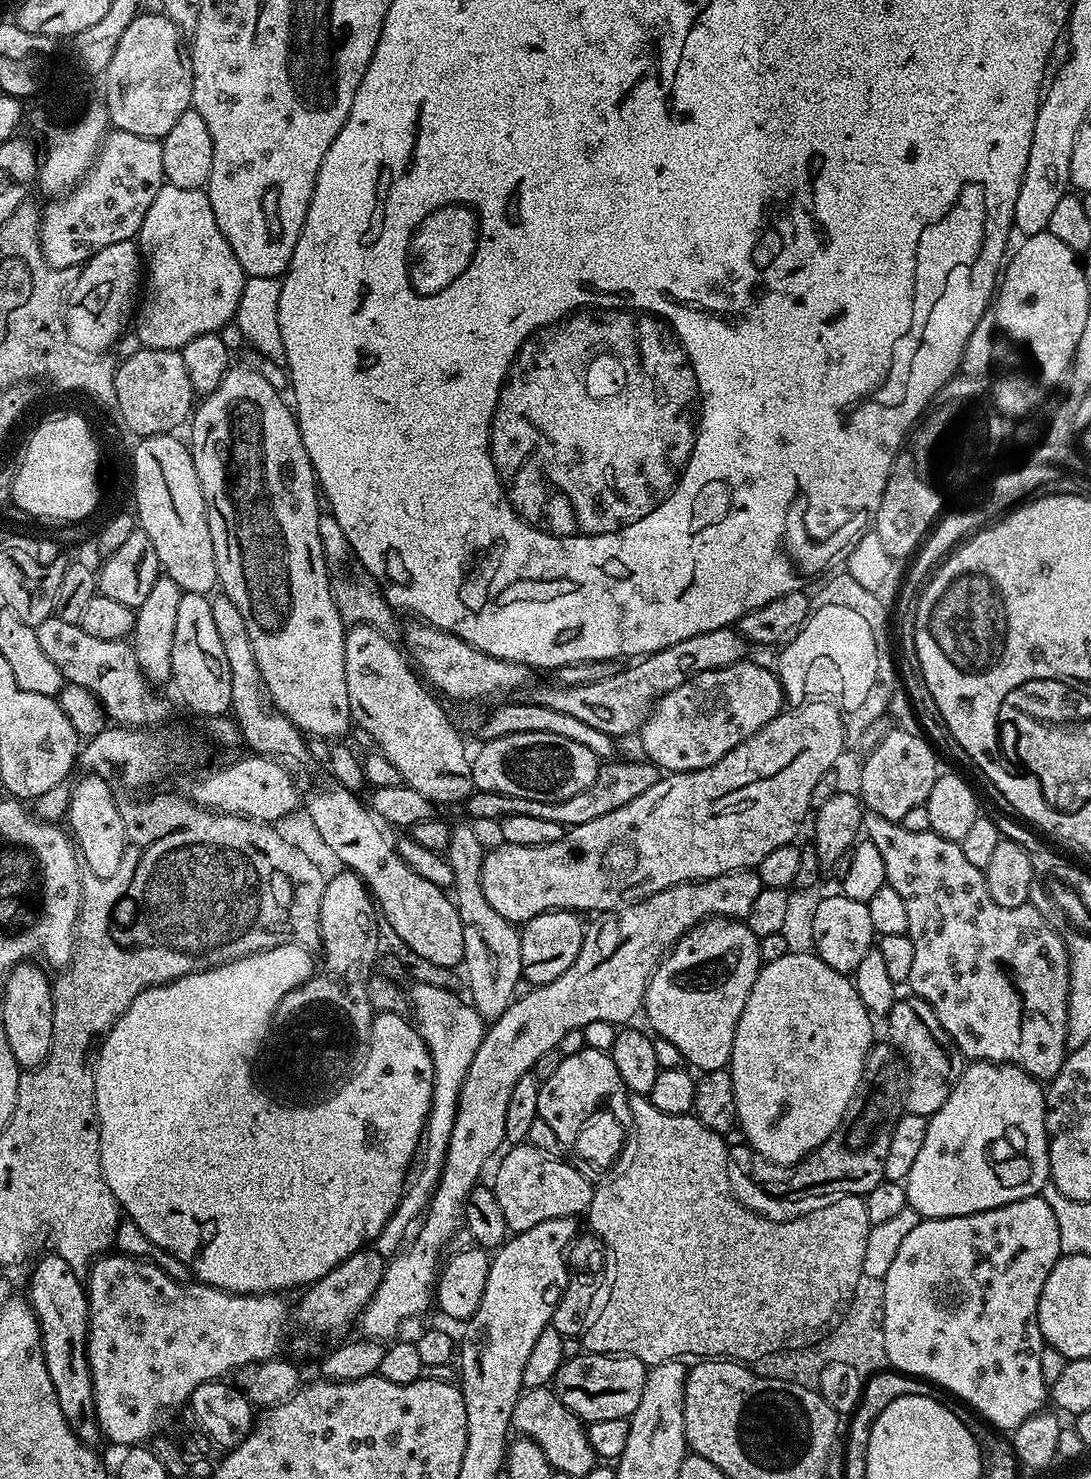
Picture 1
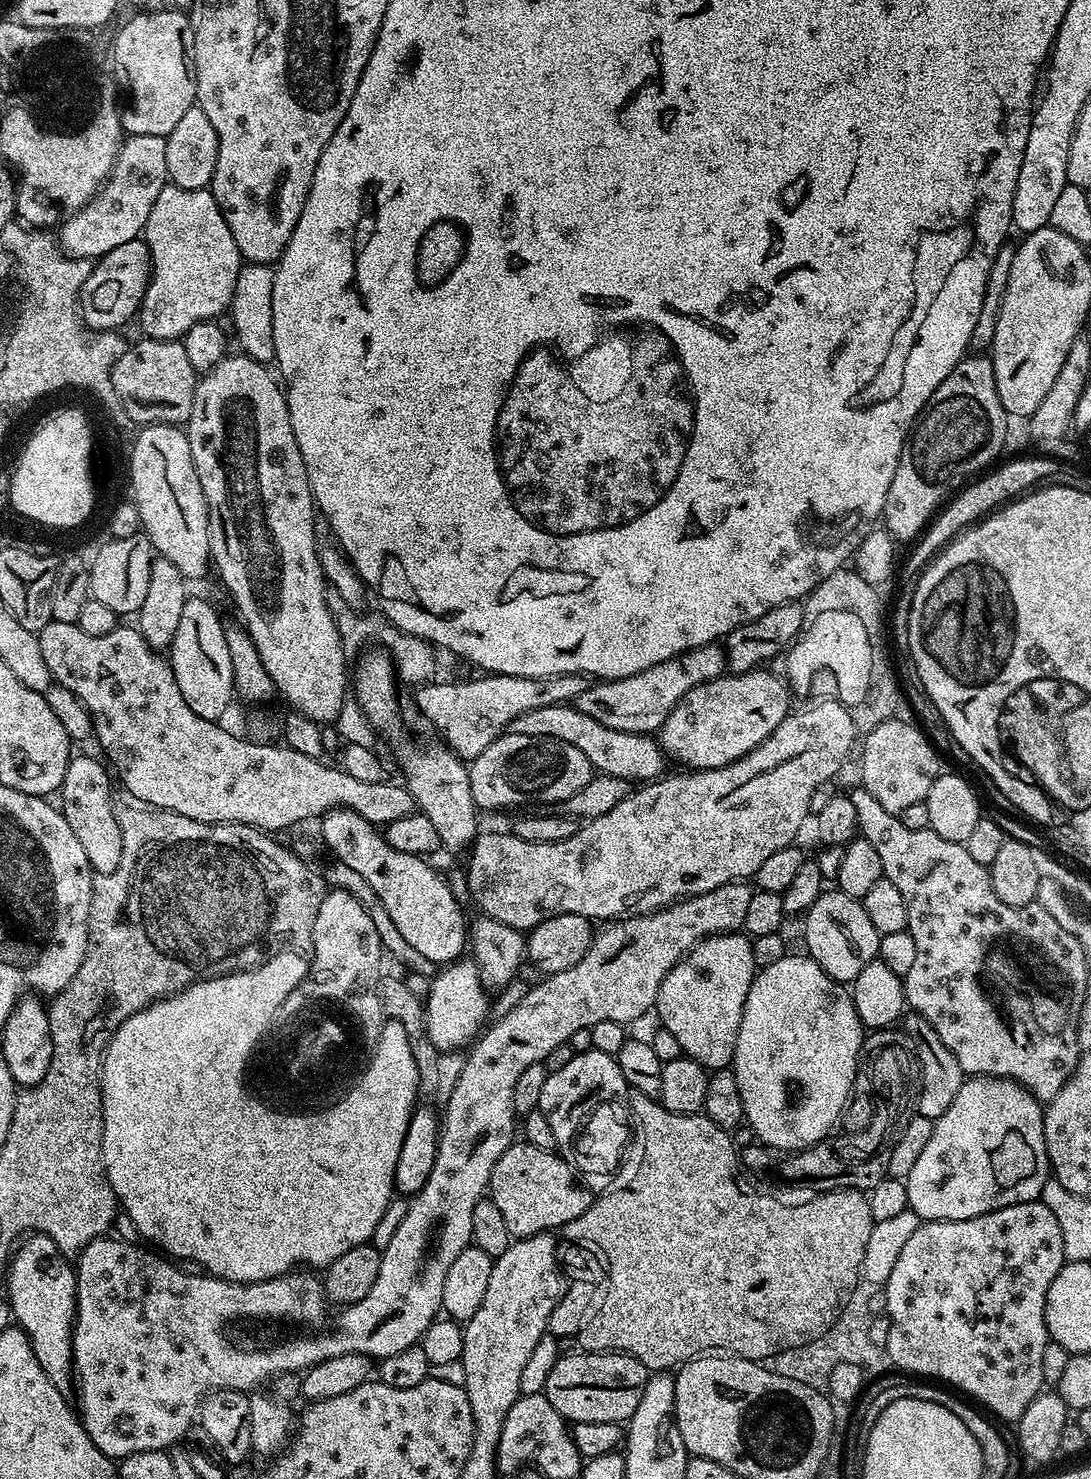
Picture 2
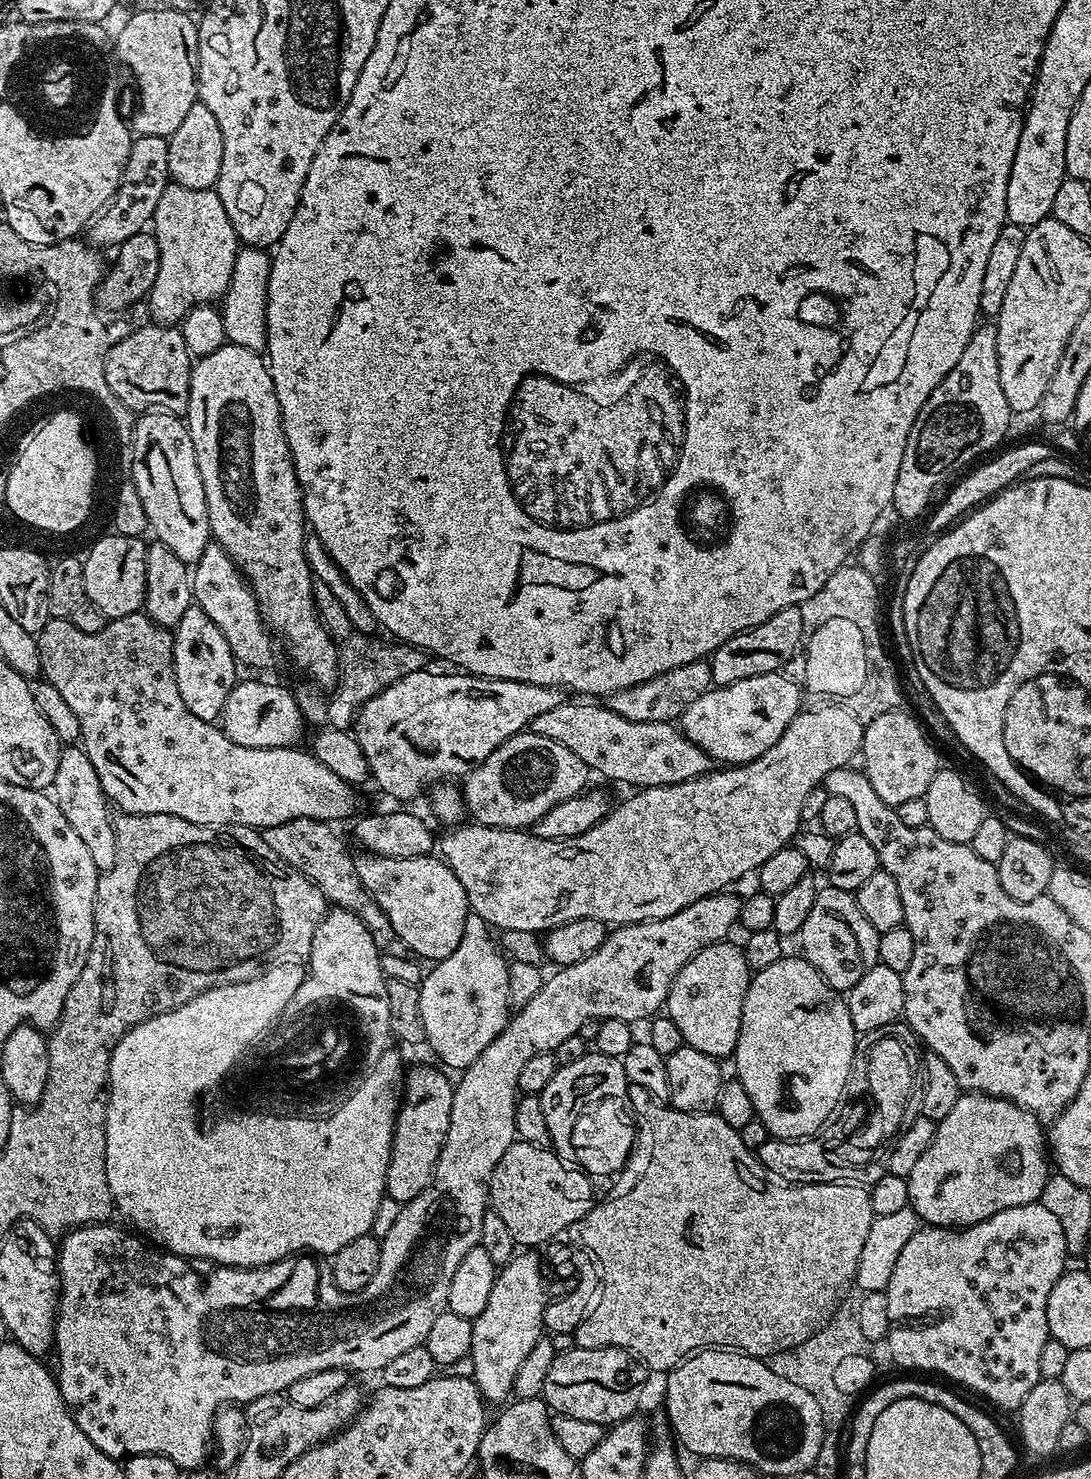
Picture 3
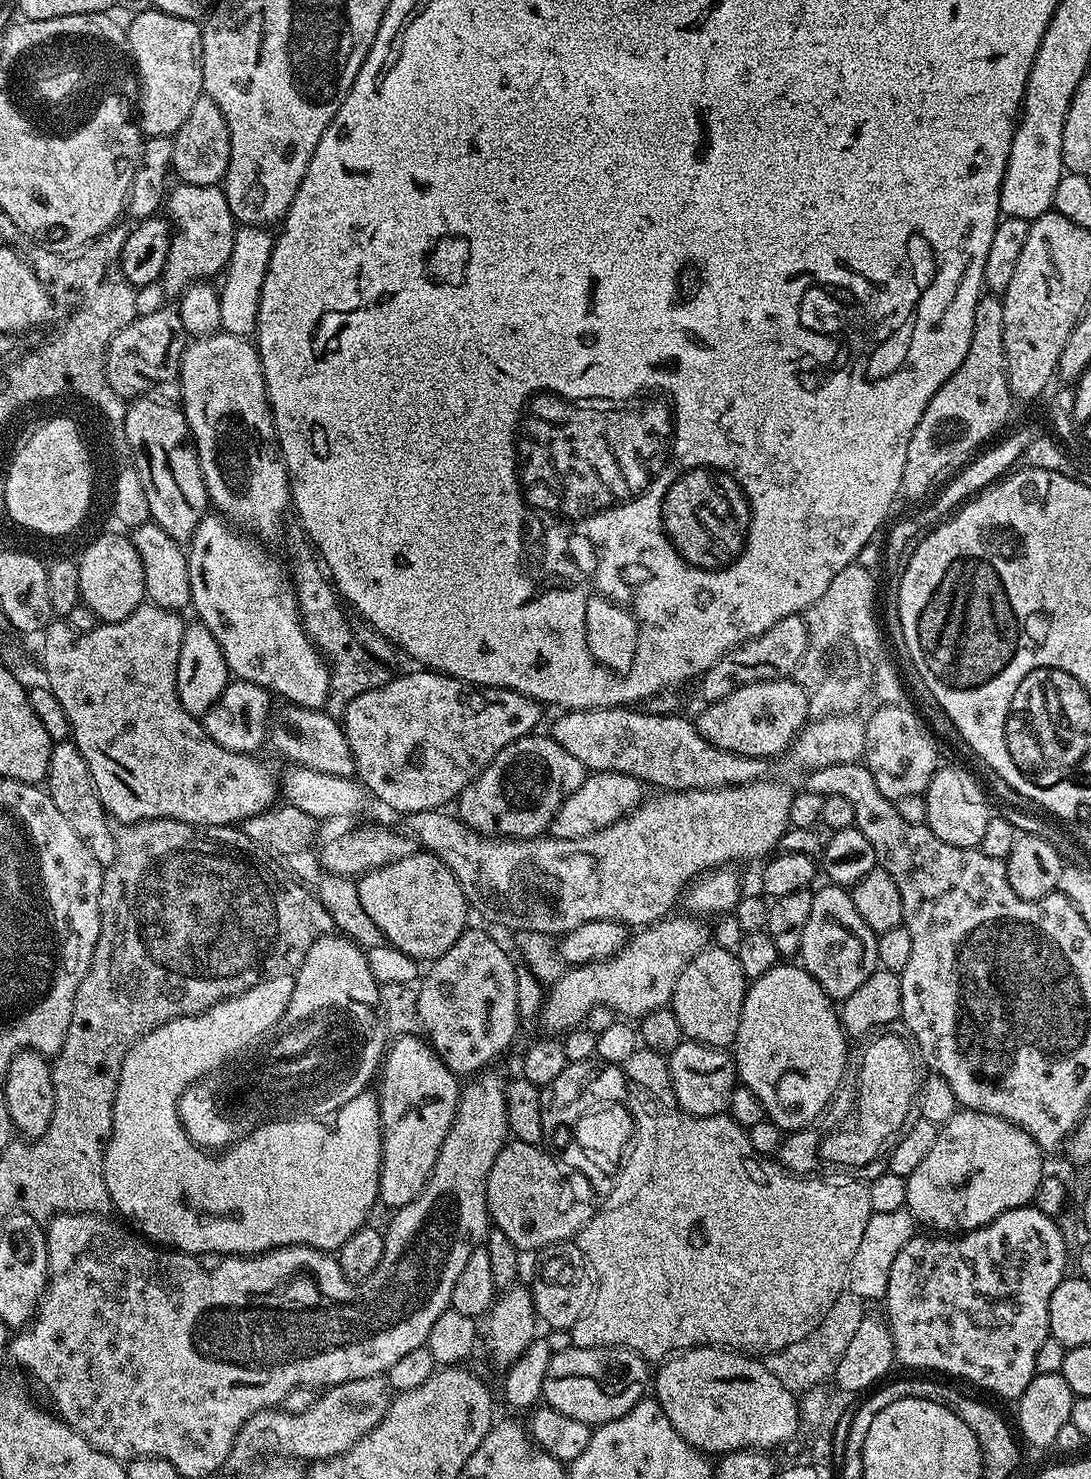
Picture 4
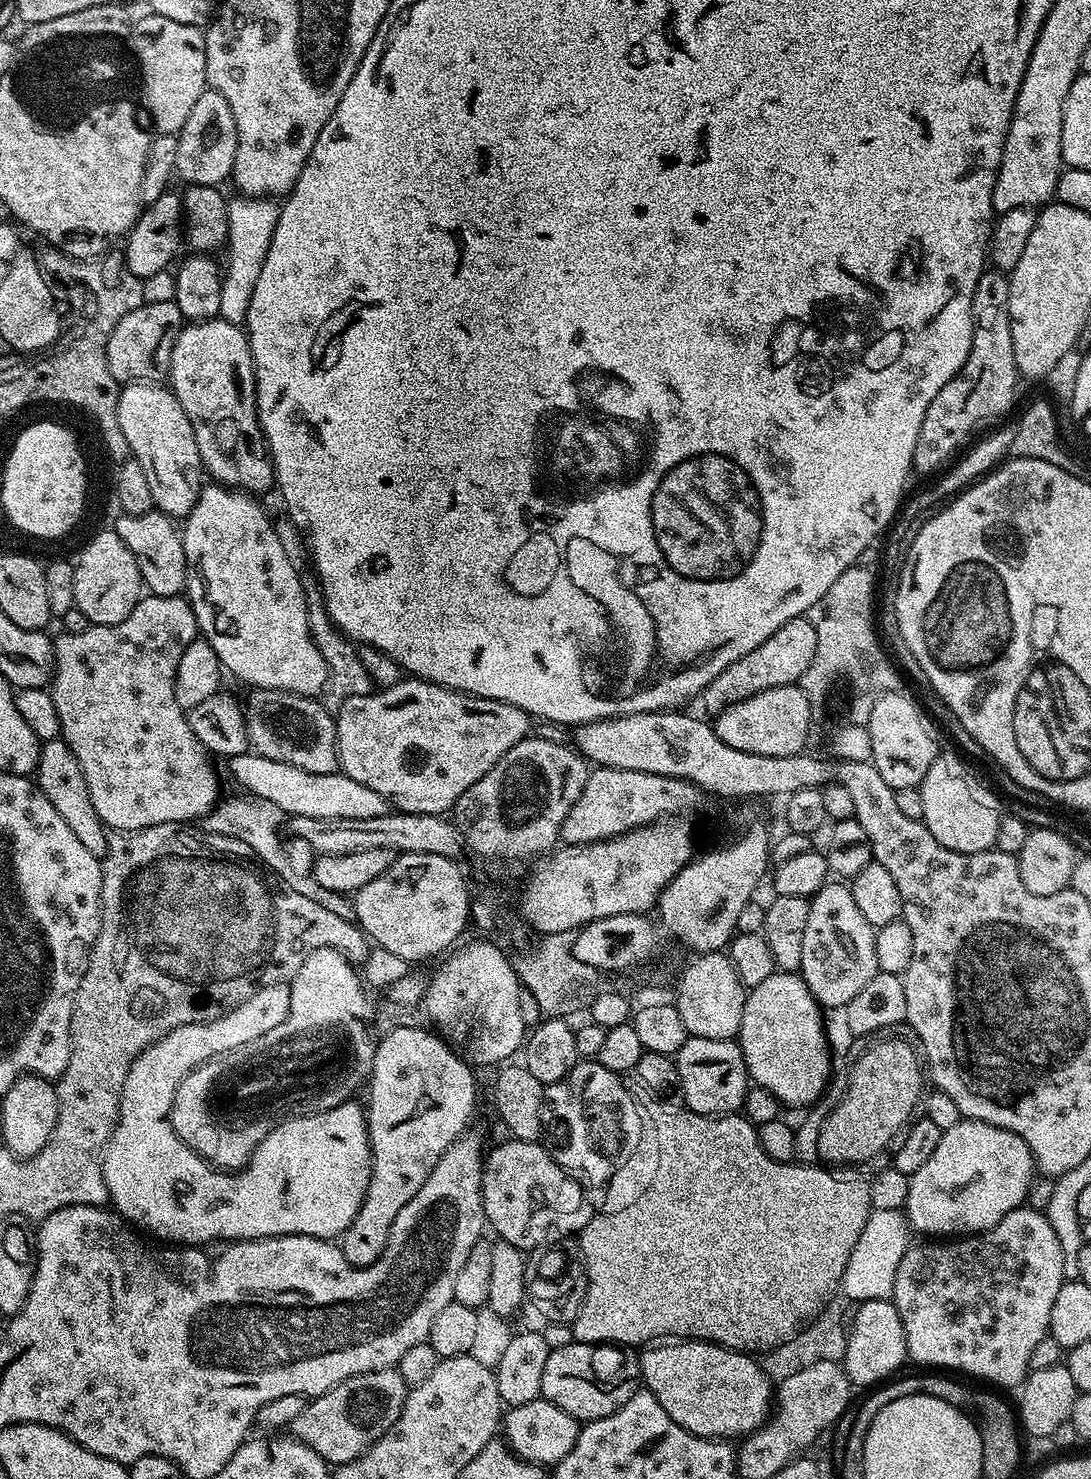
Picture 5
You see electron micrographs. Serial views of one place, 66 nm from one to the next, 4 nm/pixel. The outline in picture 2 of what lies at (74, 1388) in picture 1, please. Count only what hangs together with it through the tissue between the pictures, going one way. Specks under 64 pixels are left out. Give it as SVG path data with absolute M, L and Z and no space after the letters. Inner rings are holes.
M28 1234L19 1244L20 1249L8 1264L6 1299L12 1308L13 1321L30 1338L34 1358L38 1358L38 1366L42 1366L46 1378L50 1378L60 1392L71 1393L74 1388L72 1325L76 1322L76 1269L49 1236Z

